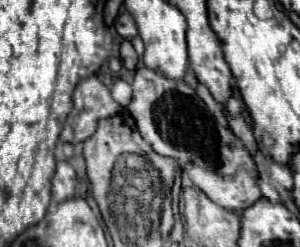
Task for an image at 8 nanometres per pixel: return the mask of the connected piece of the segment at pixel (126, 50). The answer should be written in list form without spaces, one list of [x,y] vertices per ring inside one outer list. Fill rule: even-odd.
[[[123,41],[121,43],[121,61],[123,61],[123,67],[125,69],[129,69],[129,71],[137,69],[139,57],[137,57],[137,53],[135,53],[135,49],[133,49],[133,45],[129,41]]]

